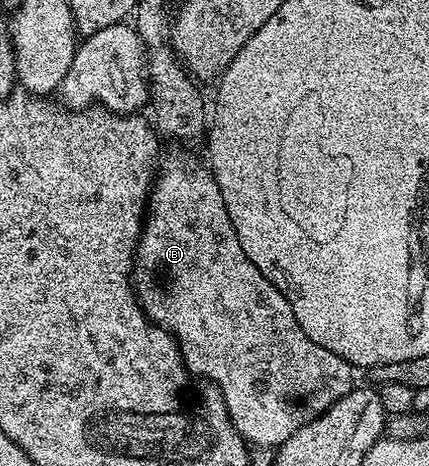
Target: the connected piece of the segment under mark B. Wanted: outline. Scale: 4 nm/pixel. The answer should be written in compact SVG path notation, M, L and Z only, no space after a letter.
M184 149L167 153L159 158L140 241L132 257L130 280L136 299L150 320L176 338L189 370L219 387L234 427L249 446L278 447L354 388L353 366L309 339L294 319L286 295L278 287L270 287L266 275L246 259L209 166Z

